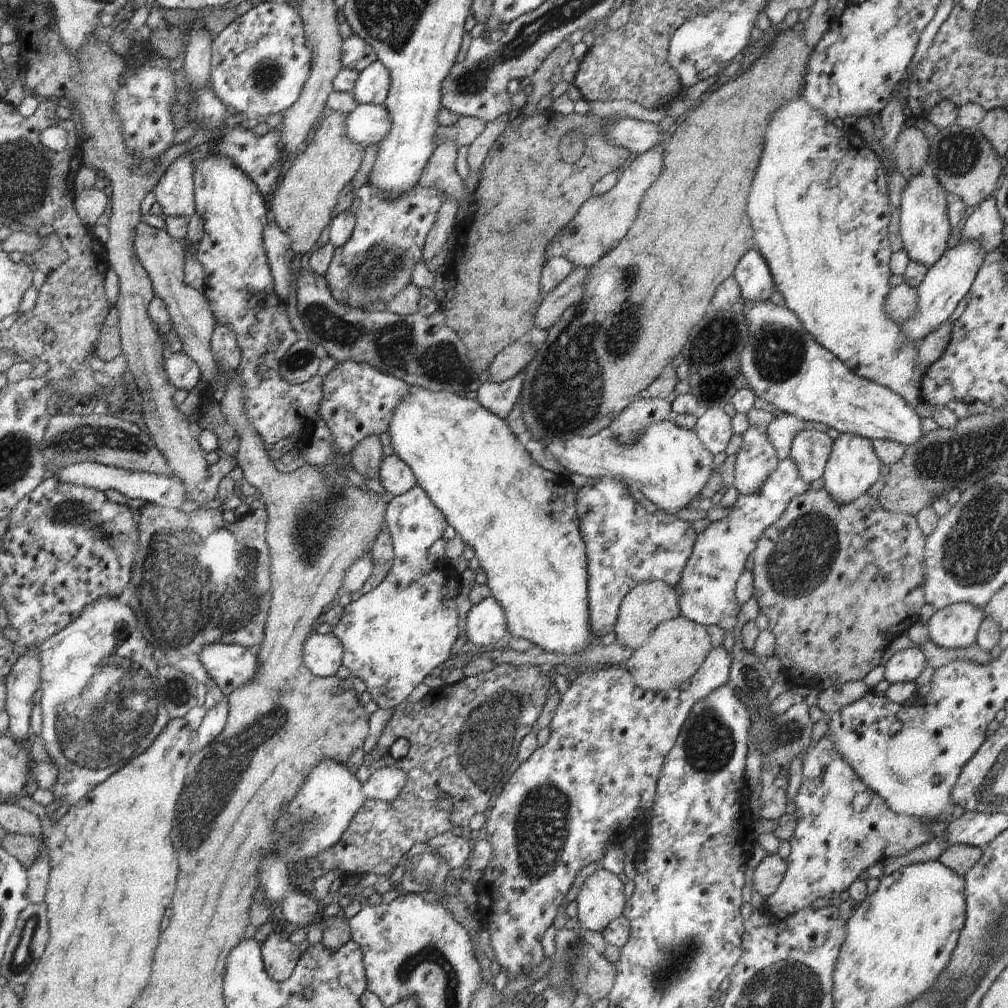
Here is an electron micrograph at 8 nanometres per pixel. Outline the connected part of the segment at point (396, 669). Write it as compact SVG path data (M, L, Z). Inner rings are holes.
M414 485L401 495L389 496L384 518L384 526L393 540L394 560L390 572L376 588L345 606L344 614L333 626L332 633L343 644L341 663L350 670L352 678L364 680L371 700L379 708L394 708L406 701L426 676L435 674L438 666L460 649L456 597L461 584L452 577L446 577L427 555L429 548L442 537L449 524L420 485Z

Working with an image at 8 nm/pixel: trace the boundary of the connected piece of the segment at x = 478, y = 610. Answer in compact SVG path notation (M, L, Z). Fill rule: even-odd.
M492 596L469 610L466 624L465 642L474 649L496 644L500 638L509 634L504 609Z

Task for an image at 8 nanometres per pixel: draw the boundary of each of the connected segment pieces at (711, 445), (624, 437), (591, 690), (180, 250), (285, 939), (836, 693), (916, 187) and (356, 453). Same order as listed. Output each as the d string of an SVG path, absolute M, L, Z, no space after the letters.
M722 406L707 409L702 416L697 418L693 430L700 442L713 455L724 452L733 435L731 417L724 412Z
M638 396L610 423L608 430L622 445L636 444L650 425L671 420L671 400L643 399Z
M723 645L713 647L706 655L699 671L691 678L691 683L687 690L670 689L662 692L645 691L637 687L632 680L632 675L625 666L604 667L601 670L582 673L576 680L570 682L570 687L561 696L559 706L555 710L554 717L550 723L550 738L543 746L537 748L524 762L521 762L510 779L502 788L502 792L486 819L483 837L492 847L493 853L488 866L483 870L483 877L476 886L478 893L482 895L483 901L489 907L486 912L486 928L490 934L490 944L496 956L496 960L501 968L505 968L508 980L515 980L520 974L527 974L532 968L536 968L545 956L542 950L542 936L544 932L552 926L556 914L564 902L568 890L573 884L579 871L590 862L601 862L608 852L611 844L622 845L630 837L634 827L646 825L645 814L647 810L653 808L656 798L657 782L662 770L665 756L672 750L676 739L684 726L684 721L688 718L692 706L696 701L702 700L710 692L719 686L726 685L729 681L729 670L731 667L731 654L724 649Z
M140 222L135 228L135 253L148 273L153 291L165 304L171 323L186 353L201 370L202 380L215 381L223 375L217 369L217 360L211 351L211 336L217 325L208 299L203 292L188 286L184 280L185 250L181 241L174 240L165 230Z
M284 932L268 935L260 951L265 971L276 982L288 980L301 957L299 945L294 944Z
M848 681L839 687L821 690L817 706L829 713L860 700L868 691L864 681Z
M922 172L908 181L900 202L899 229L903 248L911 261L922 263L930 268L946 252L950 238L951 224L947 213L947 194L935 177Z
M377 434L364 437L350 452L352 468L365 479L376 480L383 461L383 451Z

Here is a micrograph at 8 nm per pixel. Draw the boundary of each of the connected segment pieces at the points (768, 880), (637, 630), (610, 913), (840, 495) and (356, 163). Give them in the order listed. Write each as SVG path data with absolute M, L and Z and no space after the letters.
M778 854L767 855L755 868L753 875L753 888L762 896L772 896L778 885L784 880L787 873L786 860Z
M648 581L637 584L620 603L615 624L616 644L635 651L648 642L652 631L664 621L679 617L678 597L674 587L662 581Z
M606 869L589 875L576 896L578 925L603 933L606 927L623 915L626 904L622 876Z
M840 433L833 441L824 471L824 489L839 505L847 505L868 492L874 482L880 480L880 466L883 462L876 456L872 441L850 433Z
M331 110L321 118L313 141L292 159L290 169L273 192L271 210L275 223L290 237L296 253L309 251L318 242L322 230L333 219L332 210L338 204L340 191L358 174L364 148L347 135L349 114Z

